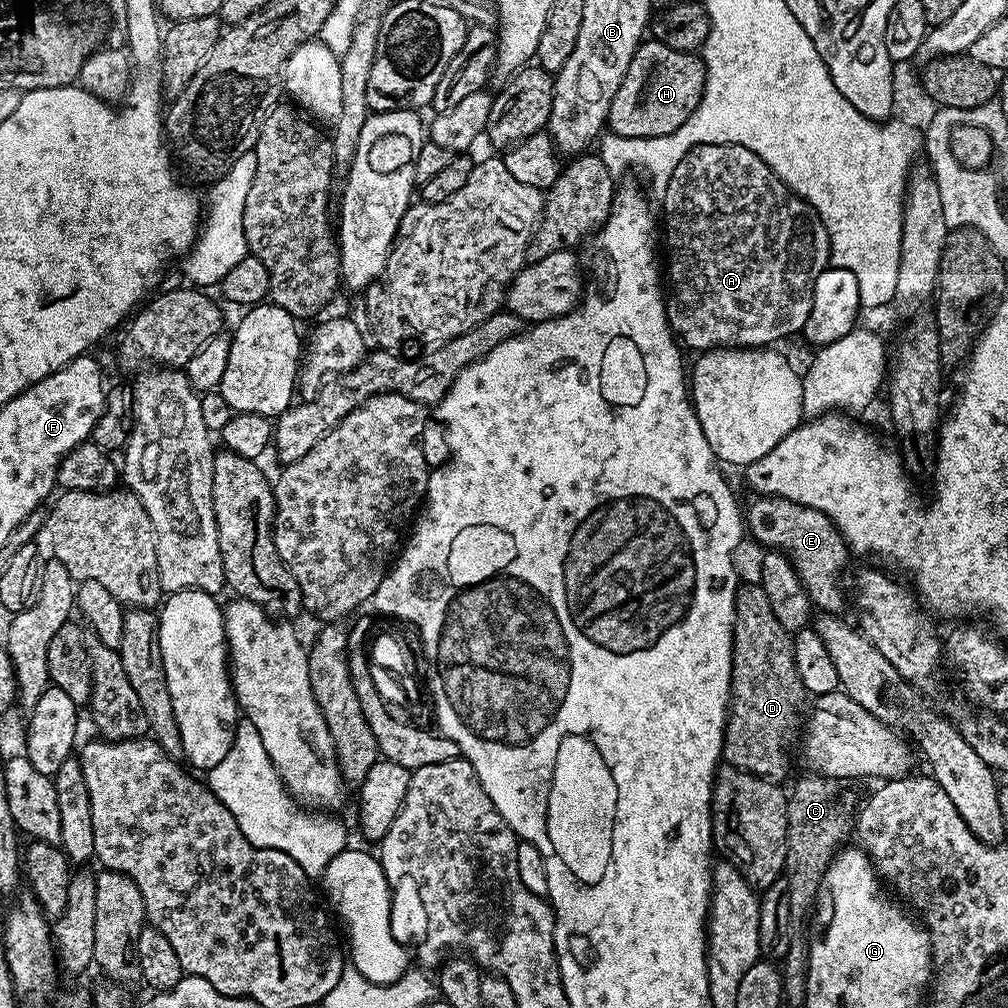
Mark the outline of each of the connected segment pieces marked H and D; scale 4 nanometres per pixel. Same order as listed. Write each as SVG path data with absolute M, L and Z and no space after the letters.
M654 38L645 39L634 50L628 73L614 94L614 102L610 102L607 131L626 138L658 138L678 130L694 114L707 77L703 59L697 53L670 50L670 46Z
M741 583L736 590L736 617L732 623L732 695L728 723L724 725L723 759L731 767L741 768L766 780L783 781L788 772L788 751L797 743L796 727L804 708L806 686L796 669L796 646L789 629L778 622L770 607L770 598L759 584Z

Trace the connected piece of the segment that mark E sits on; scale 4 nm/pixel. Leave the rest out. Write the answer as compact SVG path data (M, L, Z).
M757 495L755 499L746 508L746 528L752 531L749 532L751 539L765 549L783 552L792 561L802 586L821 613L843 613L846 588L840 585L840 579L844 576L850 549L838 525L824 511L819 512L781 496Z

